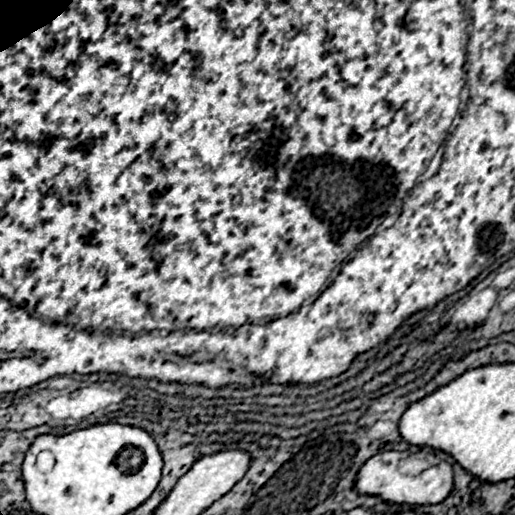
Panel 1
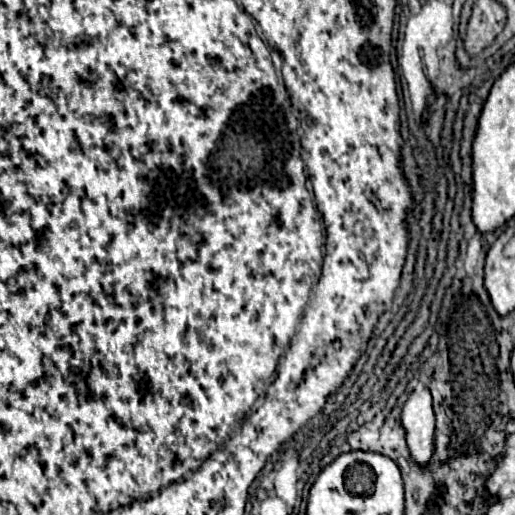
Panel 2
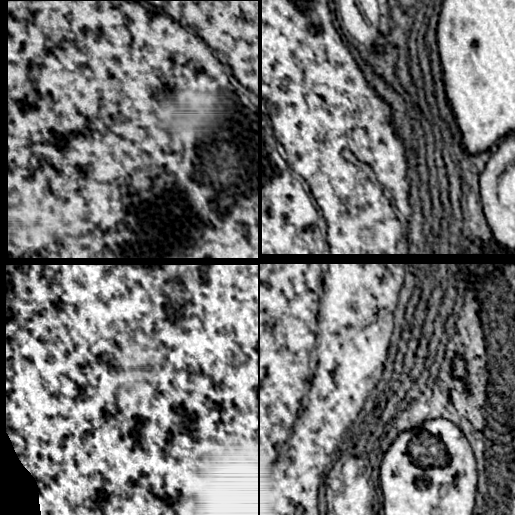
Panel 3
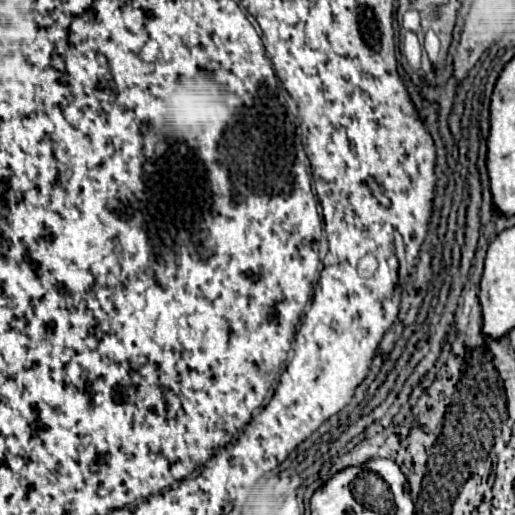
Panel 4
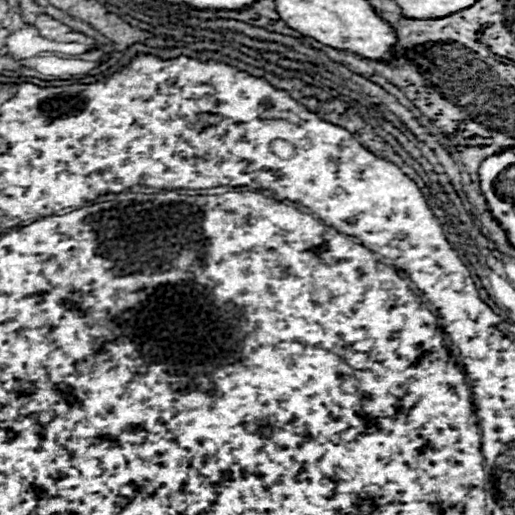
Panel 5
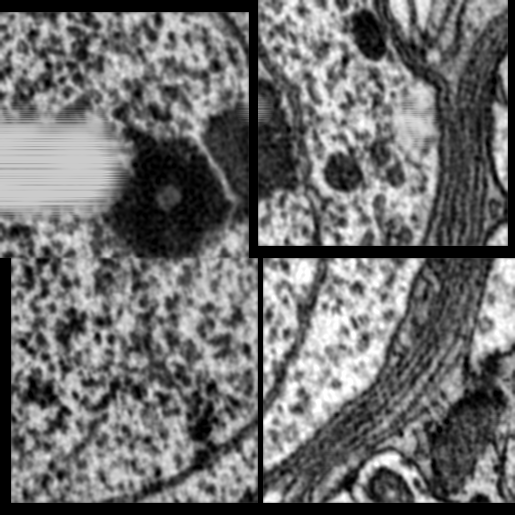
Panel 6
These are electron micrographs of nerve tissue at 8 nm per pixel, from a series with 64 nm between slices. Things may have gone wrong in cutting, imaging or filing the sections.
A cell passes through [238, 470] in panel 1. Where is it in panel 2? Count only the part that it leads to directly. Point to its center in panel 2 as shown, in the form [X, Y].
[419, 420]

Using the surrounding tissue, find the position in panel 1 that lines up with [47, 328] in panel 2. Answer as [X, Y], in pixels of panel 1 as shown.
[84, 119]

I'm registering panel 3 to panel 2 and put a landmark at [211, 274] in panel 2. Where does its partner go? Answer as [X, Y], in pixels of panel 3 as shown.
[224, 293]

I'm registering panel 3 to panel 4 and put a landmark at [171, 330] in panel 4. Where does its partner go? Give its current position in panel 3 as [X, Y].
[201, 358]

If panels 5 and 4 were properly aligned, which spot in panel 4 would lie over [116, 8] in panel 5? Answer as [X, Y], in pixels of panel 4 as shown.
[478, 74]

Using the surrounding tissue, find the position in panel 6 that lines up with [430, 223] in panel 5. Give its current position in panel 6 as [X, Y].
[327, 409]

